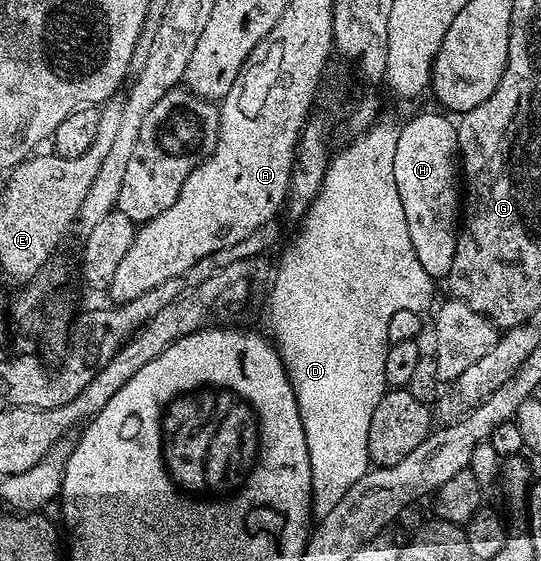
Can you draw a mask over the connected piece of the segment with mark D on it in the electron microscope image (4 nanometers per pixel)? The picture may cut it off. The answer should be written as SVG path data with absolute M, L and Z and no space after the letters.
M379 119L367 130L359 133L352 144L340 151L329 161L320 191L314 201L308 206L302 219L300 231L296 239L288 246L280 267L276 270L276 279L272 282L272 291L268 294L268 326L272 329L271 341L280 354L282 364L288 373L290 384L294 388L294 396L298 400L298 412L302 416L302 432L306 434L306 448L310 454L310 488L312 489L312 518L319 520L326 517L342 496L362 480L362 476L370 469L368 456L368 437L370 436L370 416L374 416L374 408L386 393L386 352L390 345L388 340L388 325L394 312L425 313L424 309L432 302L436 294L437 283L418 264L418 256L414 256L414 244L410 244L410 228L406 228L406 212L402 212L402 196L398 196L398 184L394 184L394 155L397 148L399 127L390 120Z

